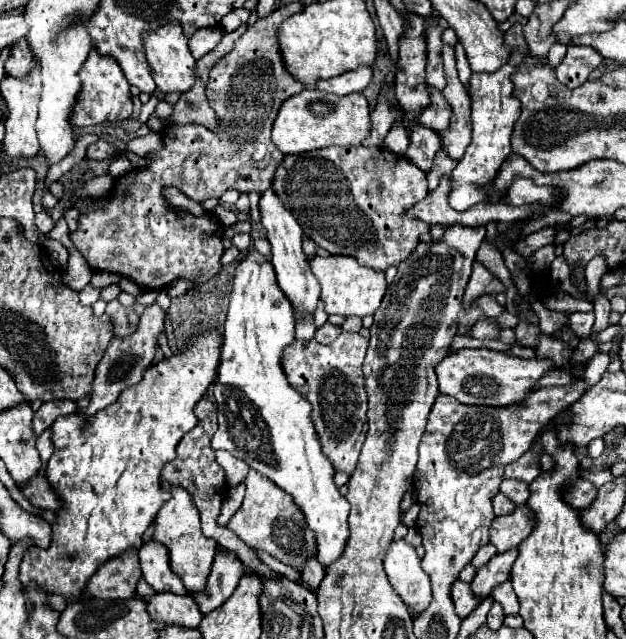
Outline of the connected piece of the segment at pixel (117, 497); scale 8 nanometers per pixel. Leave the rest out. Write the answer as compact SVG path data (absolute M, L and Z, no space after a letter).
M216 331L200 333L196 339L188 341L188 351L182 351L180 355L172 355L170 359L162 359L160 363L152 365L138 385L122 391L118 401L114 401L106 409L94 415L70 413L54 421L54 425L50 427L54 453L46 467L46 479L62 501L62 507L56 511L56 521L52 523L50 547L30 547L28 553L22 557L22 587L28 587L28 583L34 581L44 593L62 595L68 603L92 599L84 595L84 587L96 573L96 569L108 559L126 553L128 549L138 551L142 547L144 531L154 521L164 501L170 497L160 487L160 471L176 457L178 441L196 425L192 409L216 377L220 343L222 339Z

